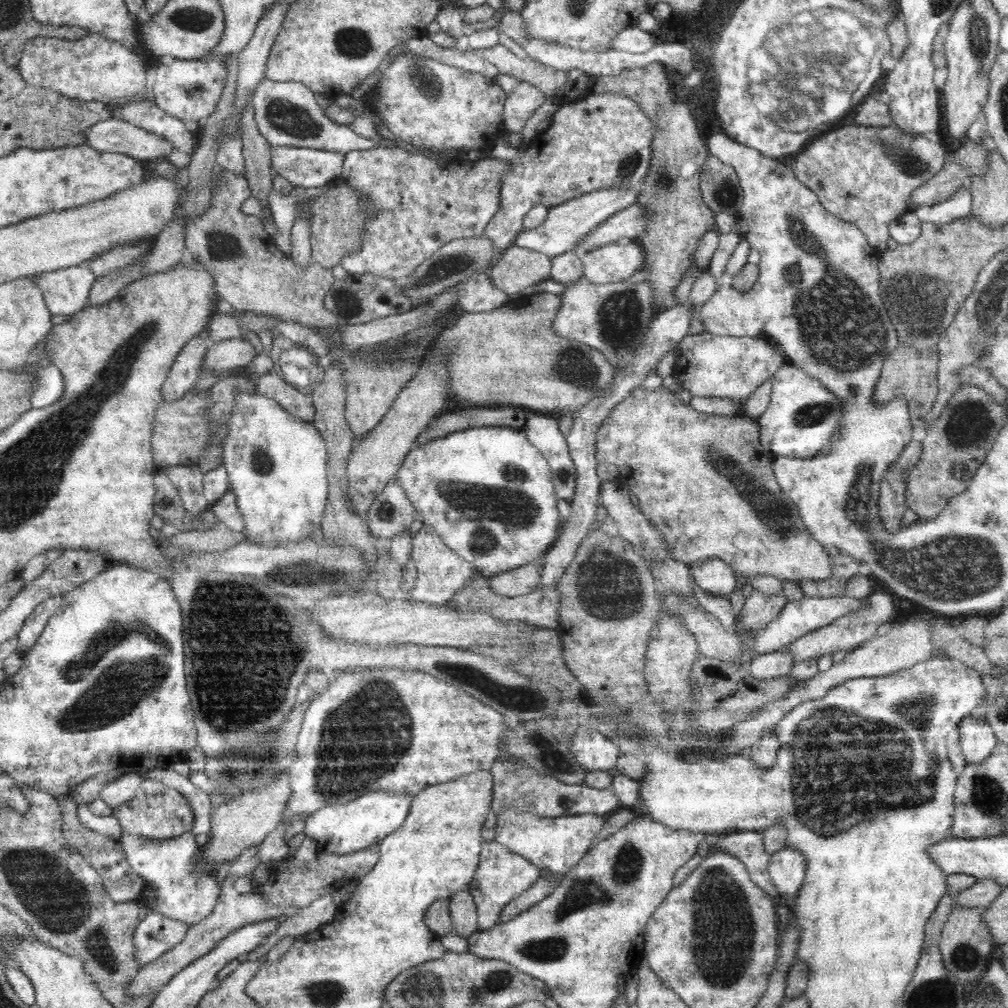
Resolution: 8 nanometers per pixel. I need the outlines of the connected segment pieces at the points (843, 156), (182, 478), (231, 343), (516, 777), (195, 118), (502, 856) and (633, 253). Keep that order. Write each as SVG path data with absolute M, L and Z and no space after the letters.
M855 124L845 125L834 132L827 132L818 140L814 140L809 146L805 146L801 151L798 151L796 156L794 156L794 163L790 165L793 169L794 176L802 183L804 186L807 186L812 192L817 194L821 205L834 216L841 218L849 223L854 223L861 231L864 233L864 236L868 239L870 246L872 248L877 249L882 252L887 249L886 244L888 244L888 240L890 240L889 235L889 224L896 217L902 216L904 213L911 211L908 208L908 204L910 204L910 198L912 198L912 194L914 194L914 190L918 188L918 186L922 186L924 182L930 180L933 176L936 176L940 169L943 167L945 163L945 155L947 152L944 150L944 146L939 143L931 142L926 139L923 135L908 135L908 133L904 133L900 127L890 126L860 126Z
M174 465L160 468L174 483L188 513L203 513L210 507L203 493L203 472L198 465Z
M240 339L224 340L218 343L209 343L206 354L204 355L203 365L201 370L211 370L214 374L222 374L230 369L238 367L244 368L252 362L252 359L257 359L256 351L248 340L240 341Z
M498 756L491 766L493 775L493 799L491 810L500 814L504 808L518 809L522 813L534 813L540 819L596 814L607 817L620 806L618 797L611 788L596 789L585 785L565 784L552 776L543 776L531 766L517 768L513 758Z
M226 55L217 56L210 61L170 59L156 62L156 78L150 87L153 101L168 116L179 118L189 126L195 126L201 118L208 118L217 107L224 94L226 82Z
M495 840L484 841L476 875L469 886L477 908L477 930L490 930L494 925L498 925L500 915L507 904L529 890L540 878L540 870L520 854L513 853Z
M636 240L616 241L586 252L581 259L584 276L593 284L614 284L643 270L646 253Z

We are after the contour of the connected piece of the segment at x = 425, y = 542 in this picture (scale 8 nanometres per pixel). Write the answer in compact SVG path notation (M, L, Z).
M425 522L413 538L411 558L416 563L418 578L416 578L416 586L410 590L410 598L414 601L432 603L436 606L447 604L451 598L454 598L454 594L470 584L470 580L478 571L474 565L464 561L456 552L445 546L437 530Z

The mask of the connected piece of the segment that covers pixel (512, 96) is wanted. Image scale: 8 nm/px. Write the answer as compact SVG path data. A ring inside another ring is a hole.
M521 81L513 92L507 95L504 105L504 128L510 134L521 132L525 127L526 121L534 114L535 110L538 110L542 106L542 103L547 98L542 90L526 81Z

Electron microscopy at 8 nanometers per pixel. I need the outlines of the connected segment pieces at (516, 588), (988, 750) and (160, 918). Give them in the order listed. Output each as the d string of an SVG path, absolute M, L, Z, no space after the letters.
M537 560L524 566L518 566L514 570L487 577L488 587L498 596L514 598L514 596L530 594L540 582L542 567L542 561Z
M966 715L958 724L960 743L968 765L985 762L997 746L995 732L985 718Z
M149 910L144 920L139 922L133 934L135 960L140 968L154 962L162 954L174 948L186 936L189 925Z

